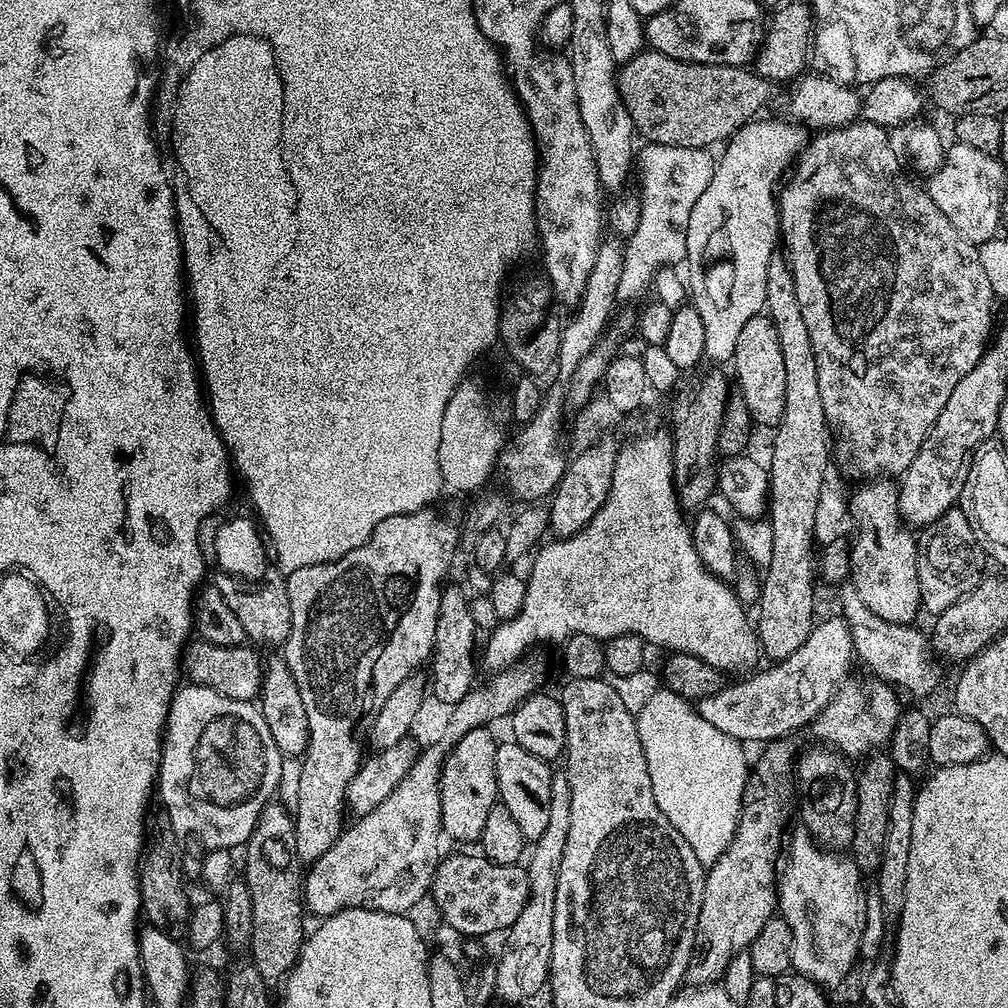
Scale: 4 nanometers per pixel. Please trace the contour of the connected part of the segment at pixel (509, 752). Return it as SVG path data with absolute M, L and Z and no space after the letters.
M511 738L505 740L505 744L503 741L496 745L496 757L494 758L496 795L499 803L504 804L506 810L510 810L510 815L518 821L525 841L534 842L546 831L546 822L550 819L551 780L554 768L549 761L530 754L530 750L522 750L522 746L518 746L515 740Z

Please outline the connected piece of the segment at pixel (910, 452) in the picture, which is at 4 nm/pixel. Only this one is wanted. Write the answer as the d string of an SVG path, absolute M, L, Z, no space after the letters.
M851 122L813 135L803 152L796 157L790 175L783 181L778 192L782 252L792 271L794 294L798 294L798 306L802 310L802 319L806 321L806 331L810 333L810 346L814 346L814 358L818 366L818 394L822 398L822 410L834 437L834 464L848 476L864 476L860 478L903 476L928 432L938 421L954 386L982 358L994 332L994 297L990 282L986 279L986 270L982 270L979 247L966 242L966 238L962 238L962 234L950 226L946 214L934 206L927 191L921 185L919 188L910 177L904 176L904 168L900 165L888 136L885 129L867 122Z

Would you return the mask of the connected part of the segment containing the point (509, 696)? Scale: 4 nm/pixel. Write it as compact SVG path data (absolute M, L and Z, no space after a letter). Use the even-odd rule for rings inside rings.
M517 662L512 665L510 668L503 669L495 677L496 680L492 684L492 688L488 688L485 692L479 692L479 690L473 690L466 694L466 698L462 698L458 701L457 704L452 705L452 713L450 718L447 721L447 729L443 732L443 737L439 739L436 745L426 745L421 747L416 754L416 761L414 766L410 766L410 770L406 774L406 778L402 778L398 782L398 786L394 786L394 790L384 802L380 803L379 806L376 806L369 814L355 819L354 823L350 828L345 827L339 838L332 844L330 850L326 854L316 860L314 860L309 868L305 871L303 880L302 880L302 902L305 906L305 909L308 909L316 914L318 918L323 918L326 916L332 916L335 913L340 912L342 909L352 908L352 909L366 909L366 910L376 910L380 913L398 913L400 915L405 915L410 911L413 911L412 908L424 897L427 897L429 890L431 889L431 884L433 880L433 875L436 873L436 868L442 858L442 851L440 852L440 840L442 841L442 826L441 826L441 798L440 798L440 775L444 769L444 763L446 758L452 753L452 748L459 742L466 734L470 734L472 728L483 728L485 726L491 725L491 720L500 720L503 718L511 717L512 712L516 709L516 705L521 704L527 696L533 695L537 691L538 685L536 683L540 680L540 675L543 674L544 668L540 664L524 664L528 662Z

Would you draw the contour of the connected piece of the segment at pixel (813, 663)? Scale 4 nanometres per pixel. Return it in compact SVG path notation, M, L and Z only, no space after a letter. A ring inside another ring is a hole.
M842 618L836 620L824 620L815 625L812 633L806 638L806 642L790 658L775 661L772 668L761 667L753 671L741 684L729 683L719 688L714 694L698 701L698 711L714 730L722 730L731 740L747 742L747 740L760 740L759 742L771 742L791 737L791 732L799 728L807 729L822 709L832 700L832 695L840 689L841 684L849 679L848 667L854 664L854 649L852 646L852 635L848 624Z

